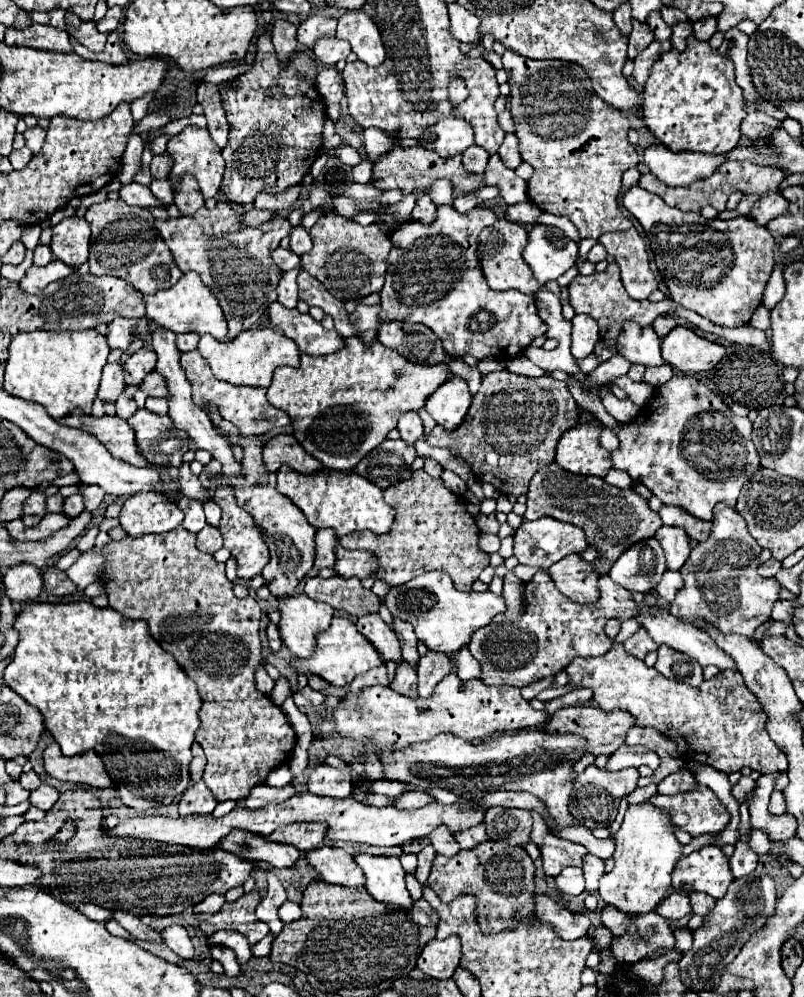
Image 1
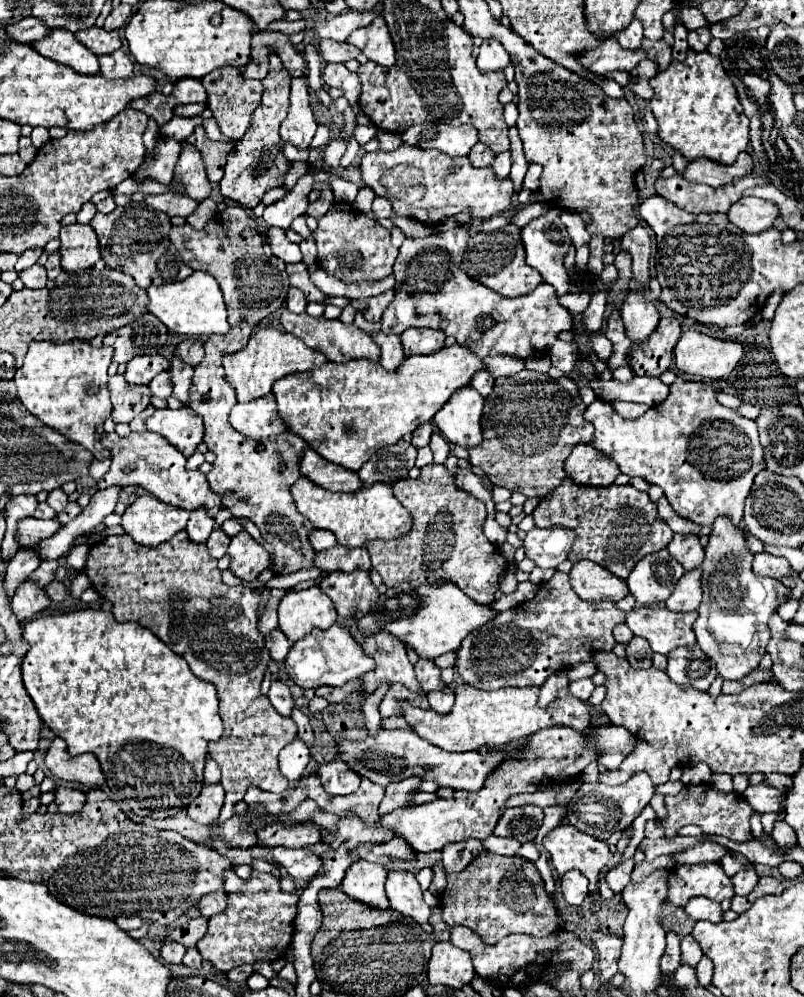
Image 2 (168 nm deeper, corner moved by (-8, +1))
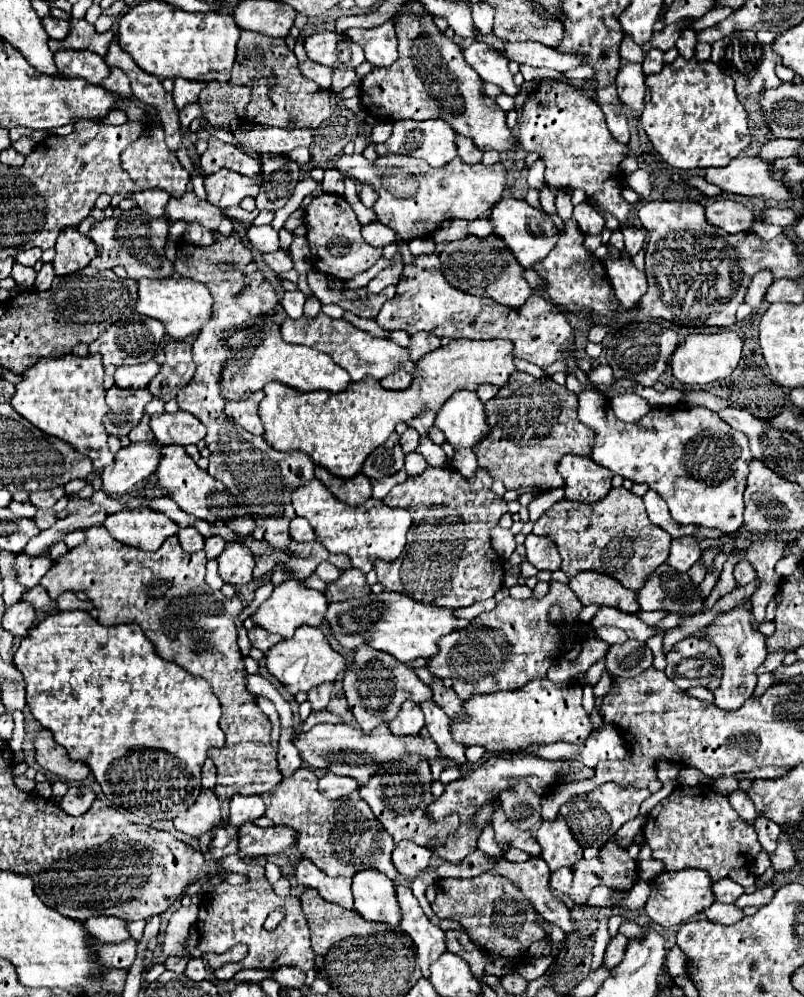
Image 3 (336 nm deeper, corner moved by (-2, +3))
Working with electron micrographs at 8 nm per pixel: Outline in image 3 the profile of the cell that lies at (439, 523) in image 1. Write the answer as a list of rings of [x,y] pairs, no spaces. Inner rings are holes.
[[[427,468],[421,476],[409,476],[391,490],[383,503],[413,510],[415,524],[409,530],[409,548],[397,562],[377,562],[375,572],[385,590],[407,594],[423,604],[457,610],[477,600],[491,598],[503,582],[503,560],[491,548],[491,528],[507,514],[507,502],[493,494],[485,468],[477,468],[469,481],[455,468]],[[419,478],[429,478],[427,486]],[[395,489],[395,492],[394,492]],[[417,514],[417,516],[416,516]]]

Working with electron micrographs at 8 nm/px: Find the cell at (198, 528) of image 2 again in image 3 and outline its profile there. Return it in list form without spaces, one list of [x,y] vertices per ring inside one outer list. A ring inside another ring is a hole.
[[[181,528],[181,530],[177,532],[177,538],[179,538],[181,548],[183,548],[187,554],[199,552],[199,550],[203,548],[203,536],[201,536],[195,528]]]

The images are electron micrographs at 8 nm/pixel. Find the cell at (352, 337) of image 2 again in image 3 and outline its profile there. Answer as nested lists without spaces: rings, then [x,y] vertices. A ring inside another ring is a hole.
[[[319,314],[313,320],[307,318],[285,318],[283,326],[281,326],[281,334],[287,342],[291,344],[303,344],[303,346],[311,346],[319,352],[329,354],[339,366],[343,366],[345,370],[349,370],[351,378],[363,380],[365,376],[371,376],[375,380],[383,380],[399,370],[407,370],[409,374],[415,376],[415,362],[409,358],[409,350],[391,342],[391,340],[381,340],[381,338],[373,338],[371,334],[355,328],[353,324],[349,324],[347,320],[333,320],[325,314]]]

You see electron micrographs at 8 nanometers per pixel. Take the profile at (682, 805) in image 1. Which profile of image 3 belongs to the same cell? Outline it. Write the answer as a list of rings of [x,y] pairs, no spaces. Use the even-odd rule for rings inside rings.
[[[677,786],[669,798],[661,800],[649,812],[643,834],[645,834],[645,842],[653,850],[653,858],[663,864],[665,872],[683,870],[683,868],[701,868],[709,874],[713,882],[727,878],[731,870],[751,866],[757,854],[761,852],[761,844],[757,840],[753,826],[745,824],[741,816],[731,808],[727,796],[713,792],[711,786]]]

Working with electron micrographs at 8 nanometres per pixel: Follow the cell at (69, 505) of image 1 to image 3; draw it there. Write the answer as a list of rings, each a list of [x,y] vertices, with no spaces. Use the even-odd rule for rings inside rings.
[[[37,510],[37,514],[33,516],[33,520],[35,520],[35,524],[37,524],[39,530],[47,530],[47,528],[51,528],[57,522],[53,510]]]

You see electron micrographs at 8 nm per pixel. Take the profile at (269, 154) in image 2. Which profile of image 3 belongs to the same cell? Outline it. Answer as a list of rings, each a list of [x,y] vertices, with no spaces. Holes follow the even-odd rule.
[[[219,170],[205,176],[207,200],[217,208],[239,206],[245,196],[257,196],[263,178],[245,178],[231,170]]]

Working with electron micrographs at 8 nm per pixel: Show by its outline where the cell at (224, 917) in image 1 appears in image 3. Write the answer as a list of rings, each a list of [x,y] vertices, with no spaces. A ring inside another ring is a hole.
[[[237,854],[225,856],[219,860],[219,864],[223,867],[225,873],[239,873],[249,876],[249,882],[243,886],[231,886],[229,882],[225,882],[223,876],[221,882],[207,894],[201,896],[201,904],[199,904],[199,918],[197,918],[197,930],[199,930],[199,950],[203,954],[207,952],[215,952],[215,954],[223,954],[225,950],[229,950],[235,944],[247,944],[249,946],[249,954],[245,960],[237,962],[237,964],[225,964],[217,970],[213,970],[217,980],[231,980],[239,970],[243,968],[263,968],[263,970],[277,970],[281,966],[295,966],[303,972],[311,970],[315,966],[315,954],[311,950],[311,942],[309,942],[309,928],[301,910],[301,904],[295,896],[289,898],[281,898],[273,892],[271,884],[265,878],[265,868],[255,864],[255,862],[245,862],[239,858]],[[277,908],[285,908],[287,916],[285,920],[271,932],[267,932],[263,928],[265,918],[277,910]]]

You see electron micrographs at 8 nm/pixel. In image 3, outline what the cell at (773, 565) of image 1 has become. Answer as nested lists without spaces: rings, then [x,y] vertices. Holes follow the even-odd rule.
[[[741,560],[737,566],[735,566],[735,582],[739,584],[739,586],[745,586],[745,584],[749,584],[749,582],[753,582],[755,580],[755,574],[753,574],[753,566],[749,566],[749,562],[745,562],[745,560]]]

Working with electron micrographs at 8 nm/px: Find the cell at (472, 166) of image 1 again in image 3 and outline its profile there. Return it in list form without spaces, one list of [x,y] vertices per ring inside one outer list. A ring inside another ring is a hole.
[[[457,136],[455,142],[457,142],[457,154],[459,154],[459,158],[461,158],[465,164],[477,164],[477,162],[481,162],[483,152],[475,146],[475,142],[473,142],[471,138]]]

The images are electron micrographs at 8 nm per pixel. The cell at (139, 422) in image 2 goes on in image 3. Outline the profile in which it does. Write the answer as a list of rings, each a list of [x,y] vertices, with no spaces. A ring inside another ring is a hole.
[[[145,414],[141,420],[143,420],[143,422],[139,422],[139,426],[135,426],[135,428],[129,432],[129,440],[131,440],[131,442],[141,442],[141,440],[153,440],[153,438],[155,438],[155,434],[153,434],[151,428],[149,428],[149,416]]]

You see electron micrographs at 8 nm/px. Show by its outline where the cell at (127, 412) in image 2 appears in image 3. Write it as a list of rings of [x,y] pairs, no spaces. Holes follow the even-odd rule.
[[[113,386],[107,390],[107,406],[109,412],[103,418],[105,432],[109,436],[127,436],[133,426],[141,422],[143,408],[147,402],[151,402],[153,396],[147,388],[143,390],[121,390]]]

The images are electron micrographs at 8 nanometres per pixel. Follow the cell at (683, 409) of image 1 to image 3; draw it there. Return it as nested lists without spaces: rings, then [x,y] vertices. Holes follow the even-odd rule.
[[[597,390],[579,394],[579,418],[597,432],[593,460],[613,474],[645,482],[667,502],[679,524],[717,528],[735,534],[743,524],[743,490],[751,460],[745,434],[725,424],[707,408],[653,408],[639,422],[617,422]]]

